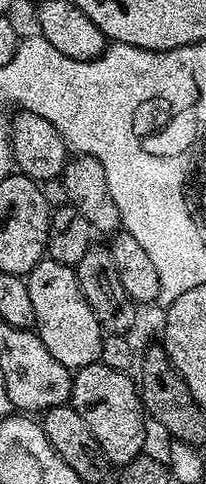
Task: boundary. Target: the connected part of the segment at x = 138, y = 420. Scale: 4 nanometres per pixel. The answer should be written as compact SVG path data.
M103 363L88 364L82 368L76 369L72 373L73 377L73 395L71 403L73 409L87 422L91 434L95 434L95 442L103 446L103 454L107 454L110 465L124 466L130 464L136 456L142 455L145 448L145 420L147 424L147 413L145 405L141 403L141 394L134 377L129 372L120 372L111 370L111 366Z

